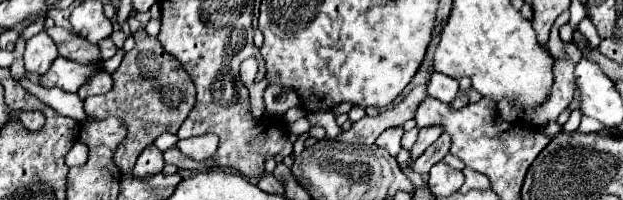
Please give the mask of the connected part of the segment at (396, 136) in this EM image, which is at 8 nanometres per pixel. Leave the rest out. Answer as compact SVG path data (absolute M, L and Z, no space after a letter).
M388 128L388 130L384 130L384 132L378 136L376 146L386 148L386 150L390 152L390 156L396 156L398 150L402 148L402 146L400 146L400 138L402 138L402 134L404 134L402 128Z

